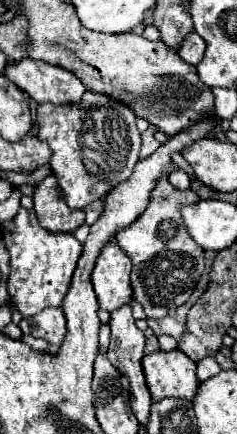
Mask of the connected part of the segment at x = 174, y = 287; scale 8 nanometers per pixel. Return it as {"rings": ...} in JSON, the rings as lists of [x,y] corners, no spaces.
{"rings":[[[168,176],[158,178],[156,186],[154,186],[154,190],[150,194],[150,202],[148,202],[144,214],[138,216],[130,226],[126,226],[126,228],[116,232],[118,246],[130,256],[130,260],[134,264],[134,268],[132,268],[132,288],[136,292],[134,296],[144,306],[148,318],[164,318],[170,308],[182,306],[190,298],[196,282],[200,280],[200,276],[204,272],[204,250],[188,236],[186,226],[184,226],[182,216],[180,216],[180,204],[184,204],[184,202],[186,204],[198,202],[198,194],[192,188],[184,190],[184,192],[176,190],[168,182]]]}

